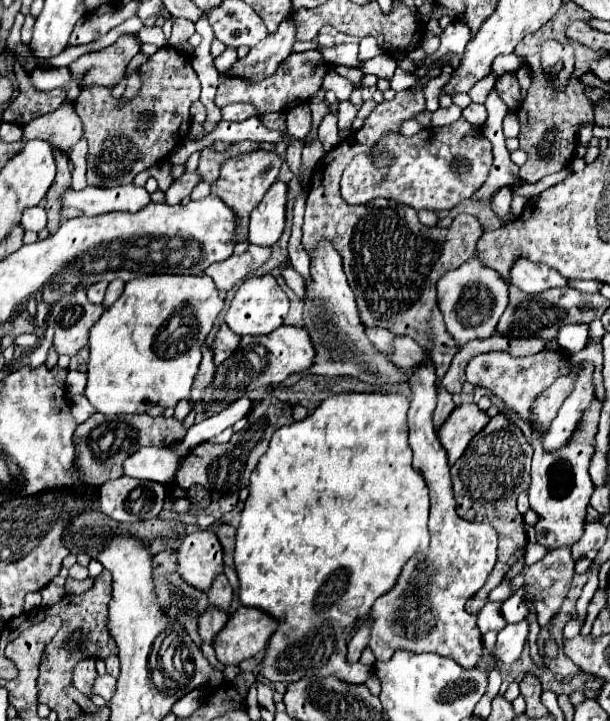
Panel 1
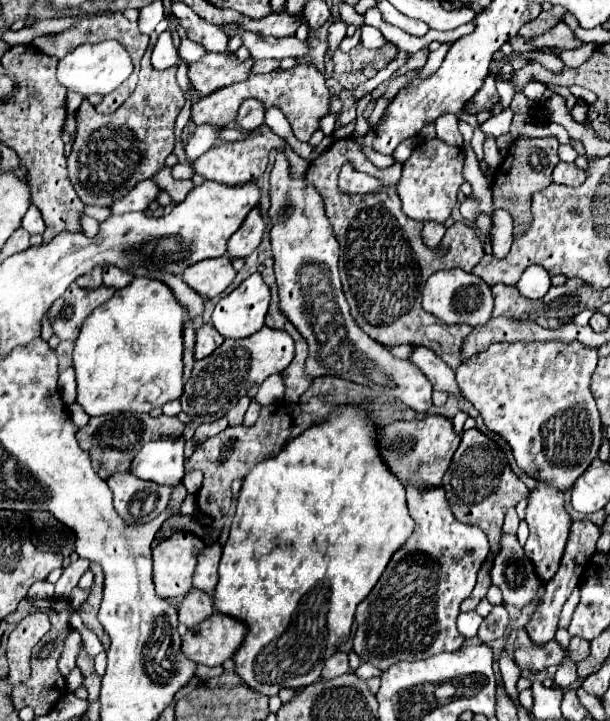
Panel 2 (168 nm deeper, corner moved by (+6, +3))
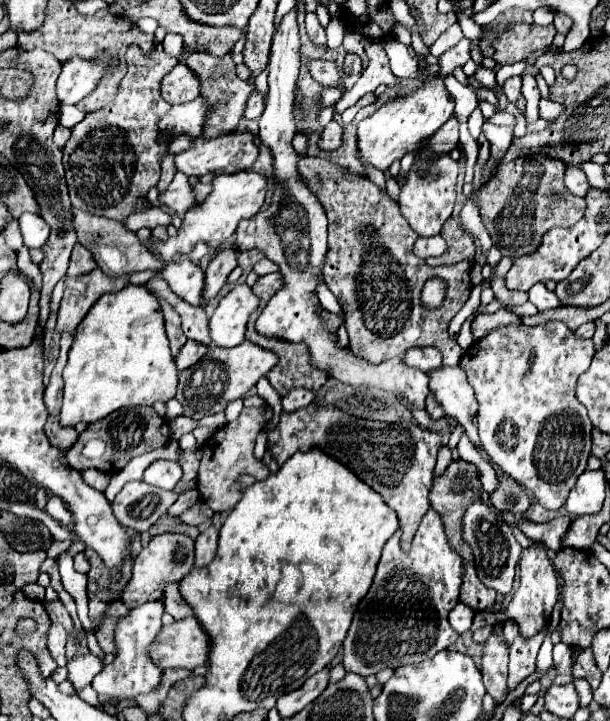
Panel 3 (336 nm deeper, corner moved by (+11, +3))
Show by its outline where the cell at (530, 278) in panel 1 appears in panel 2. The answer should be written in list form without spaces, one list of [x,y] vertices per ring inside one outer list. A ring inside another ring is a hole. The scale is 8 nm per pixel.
[[[529,266],[523,272],[521,280],[517,282],[517,288],[523,296],[527,296],[531,300],[539,300],[551,288],[551,276],[541,266]]]

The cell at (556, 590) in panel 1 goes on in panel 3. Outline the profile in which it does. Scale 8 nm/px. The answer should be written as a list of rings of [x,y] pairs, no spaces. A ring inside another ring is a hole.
[[[480,500],[474,502],[464,516],[464,540],[468,540],[468,544],[474,550],[476,572],[478,572],[478,578],[482,580],[482,584],[486,584],[488,588],[494,588],[500,594],[510,594],[522,548],[516,542],[510,528],[504,522],[500,522],[496,518],[496,514],[490,512],[488,506]]]

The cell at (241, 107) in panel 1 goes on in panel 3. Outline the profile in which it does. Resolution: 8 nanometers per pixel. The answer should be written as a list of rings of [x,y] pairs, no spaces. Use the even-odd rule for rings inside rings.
[[[252,92],[248,102],[246,102],[246,108],[244,108],[244,118],[248,120],[254,120],[254,118],[260,118],[264,112],[264,100],[258,92]]]

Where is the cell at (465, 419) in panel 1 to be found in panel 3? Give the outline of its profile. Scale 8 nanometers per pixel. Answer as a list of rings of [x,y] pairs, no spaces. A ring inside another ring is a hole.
[[[310,404],[294,414],[282,414],[278,428],[268,436],[268,444],[278,464],[284,464],[294,452],[308,450],[310,446],[318,446],[346,464],[358,478],[380,492],[392,510],[396,510],[400,528],[404,530],[402,548],[406,550],[410,546],[424,512],[430,508],[428,496],[434,482],[436,456],[442,446],[442,436],[438,432],[424,430],[414,422],[364,420],[338,408],[314,408]]]

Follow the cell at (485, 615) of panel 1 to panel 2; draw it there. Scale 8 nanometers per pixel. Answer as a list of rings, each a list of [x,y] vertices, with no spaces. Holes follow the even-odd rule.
[[[461,612],[457,616],[457,628],[465,638],[473,638],[477,636],[477,628],[481,624],[481,616],[477,612]]]

